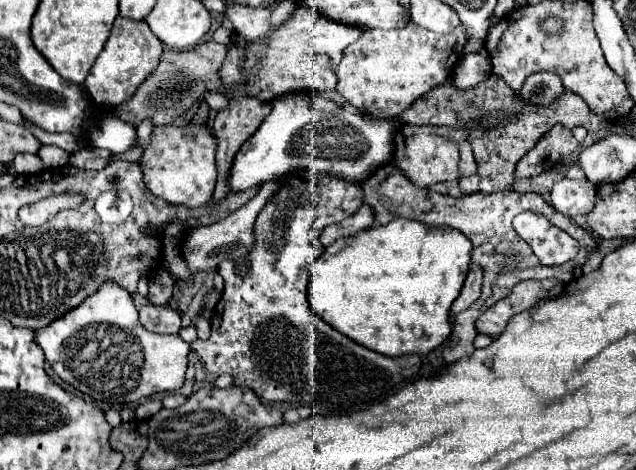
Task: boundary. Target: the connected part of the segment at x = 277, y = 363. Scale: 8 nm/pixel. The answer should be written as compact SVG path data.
M310 170L284 176L280 182L284 182L282 188L272 196L256 220L256 246L248 256L250 276L240 278L234 270L234 262L230 260L218 266L218 274L224 278L224 292L212 314L212 334L208 340L196 340L192 348L202 358L210 374L230 374L234 378L234 386L246 386L254 390L254 394L264 402L306 404L314 414L348 414L366 410L384 402L388 396L400 390L398 386L406 378L418 374L420 358L390 358L350 342L344 334L314 316L306 294L308 270L324 248L320 244L320 232L328 224L352 216L362 206L362 188L336 176Z

